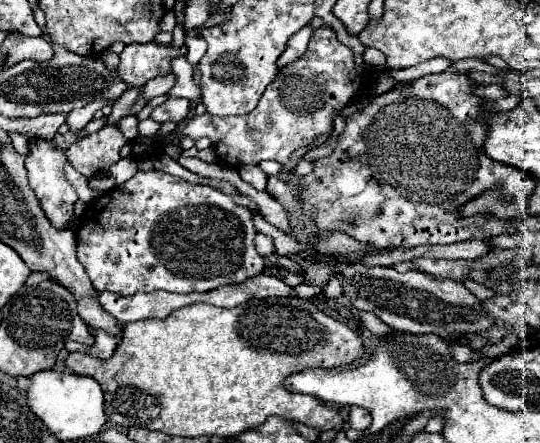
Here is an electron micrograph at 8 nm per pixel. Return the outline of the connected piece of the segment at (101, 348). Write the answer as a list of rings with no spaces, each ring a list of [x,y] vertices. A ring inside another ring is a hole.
[[[89,329],[91,335],[95,337],[95,343],[91,347],[85,347],[85,345],[77,345],[77,343],[69,343],[69,351],[83,351],[87,355],[93,355],[93,357],[99,357],[99,359],[109,359],[119,343],[119,337],[115,335],[109,335],[107,331],[101,331],[101,329]]]

